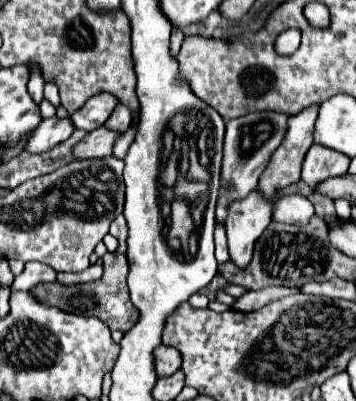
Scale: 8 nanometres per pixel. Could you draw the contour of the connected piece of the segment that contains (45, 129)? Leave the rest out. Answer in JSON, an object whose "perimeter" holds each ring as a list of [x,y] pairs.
{"perimeter":[[[57,116],[47,118],[29,136],[29,140],[25,144],[25,152],[29,152],[29,154],[43,154],[43,152],[51,150],[53,146],[65,142],[71,134],[73,134],[73,126],[71,126],[69,118],[67,120],[59,120]]]}

